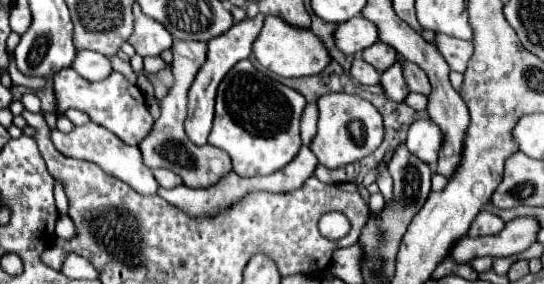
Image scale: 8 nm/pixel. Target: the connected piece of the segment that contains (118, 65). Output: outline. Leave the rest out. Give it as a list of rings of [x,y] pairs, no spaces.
[[[117,55],[108,56],[108,59],[110,59],[110,63],[112,63],[113,70],[124,74],[131,83],[136,83],[137,75],[128,62],[122,61]]]

